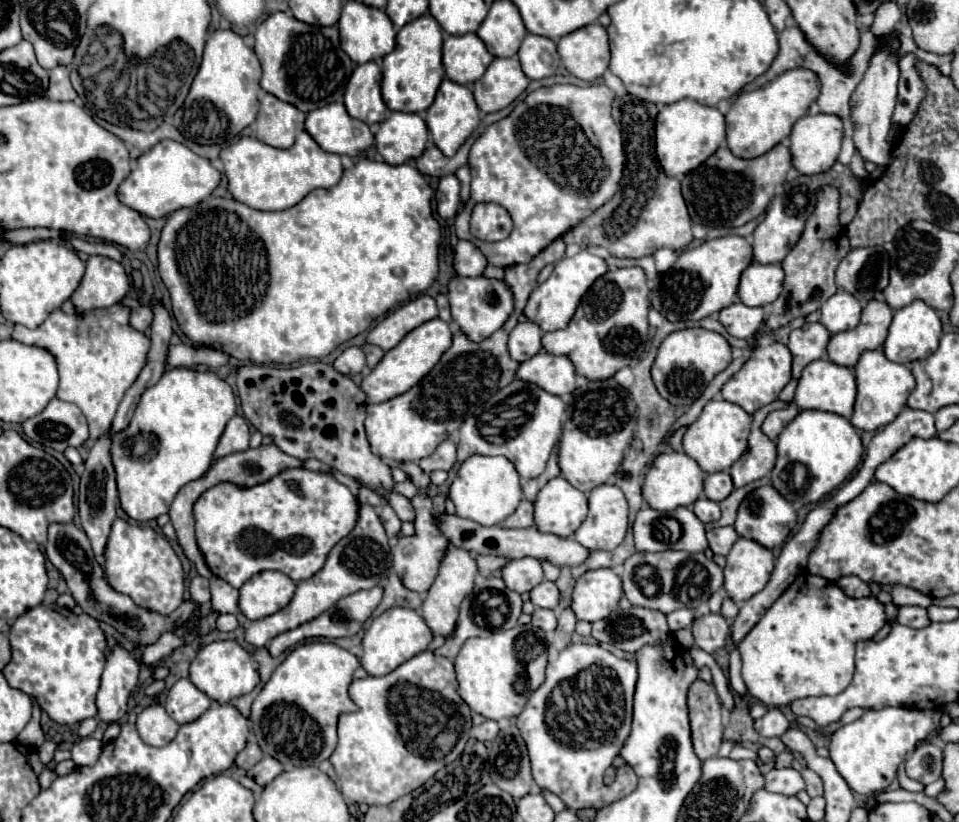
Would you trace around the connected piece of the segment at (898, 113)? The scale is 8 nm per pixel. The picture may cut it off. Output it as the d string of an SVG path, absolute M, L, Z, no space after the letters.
M907 53L899 59L901 77L899 77L897 105L895 105L895 113L893 113L893 127L899 131L905 129L913 121L913 117L927 93L923 77L917 69L917 63L919 63L919 59L915 53Z

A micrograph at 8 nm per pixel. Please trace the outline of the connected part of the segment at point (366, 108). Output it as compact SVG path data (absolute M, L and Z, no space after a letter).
M375 61L363 63L353 71L345 89L345 107L349 115L369 125L385 119L387 105L381 97L381 67Z

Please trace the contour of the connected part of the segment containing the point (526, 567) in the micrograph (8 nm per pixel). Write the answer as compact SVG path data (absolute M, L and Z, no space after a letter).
M513 559L503 567L505 585L517 593L531 591L543 579L543 569L537 559Z

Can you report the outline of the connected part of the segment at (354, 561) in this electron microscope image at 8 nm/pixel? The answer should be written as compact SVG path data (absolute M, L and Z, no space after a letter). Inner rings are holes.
M361 505L359 521L357 521L355 529L331 549L331 553L327 555L325 567L319 573L315 573L311 579L305 579L297 585L295 597L291 599L291 603L287 607L283 607L281 611L269 615L269 617L253 621L245 631L245 641L255 647L265 647L279 633L291 631L291 629L299 627L301 623L307 623L307 621L319 617L329 607L333 607L341 597L347 597L355 591L371 589L371 587L379 585L391 565L389 551L391 549L387 543L387 535L385 535L383 523L381 523L375 507ZM371 573L373 573L373 577L371 577Z

